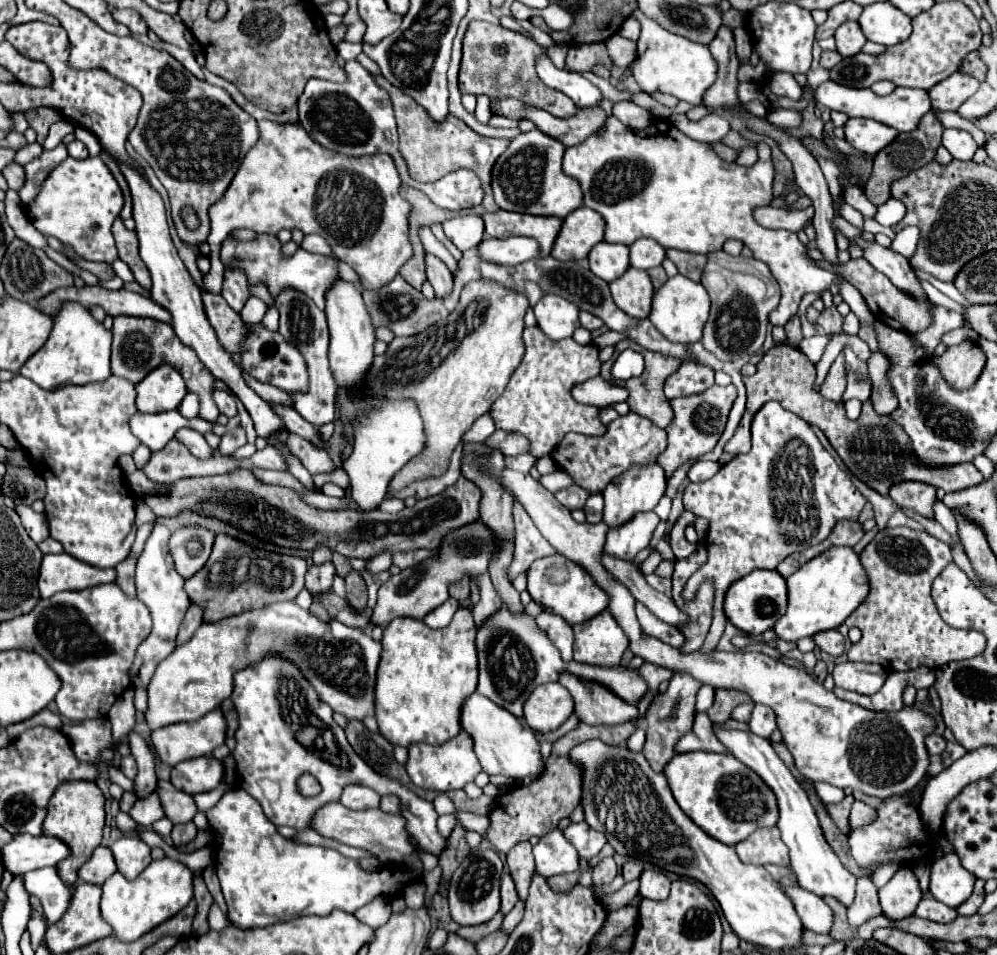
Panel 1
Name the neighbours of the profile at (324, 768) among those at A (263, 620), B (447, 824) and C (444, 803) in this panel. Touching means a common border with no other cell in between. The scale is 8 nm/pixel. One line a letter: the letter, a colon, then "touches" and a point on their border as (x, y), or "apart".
A: touches (291, 665)
B: touches (438, 829)
C: touches (434, 808)

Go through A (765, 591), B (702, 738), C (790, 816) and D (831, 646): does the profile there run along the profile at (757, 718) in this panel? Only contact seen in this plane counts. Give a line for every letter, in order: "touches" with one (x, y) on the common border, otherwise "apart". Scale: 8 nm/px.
A: apart
B: apart
C: touches (758, 735)
D: apart

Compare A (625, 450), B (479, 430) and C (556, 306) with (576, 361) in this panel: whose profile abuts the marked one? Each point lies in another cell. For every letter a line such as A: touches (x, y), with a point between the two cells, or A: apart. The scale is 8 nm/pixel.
A: touches (580, 434)
B: touches (492, 420)
C: touches (551, 338)

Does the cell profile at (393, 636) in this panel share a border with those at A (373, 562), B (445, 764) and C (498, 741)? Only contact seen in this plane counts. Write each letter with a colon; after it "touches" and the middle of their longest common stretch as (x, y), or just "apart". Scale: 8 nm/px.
A: apart
B: touches (434, 745)
C: touches (461, 709)

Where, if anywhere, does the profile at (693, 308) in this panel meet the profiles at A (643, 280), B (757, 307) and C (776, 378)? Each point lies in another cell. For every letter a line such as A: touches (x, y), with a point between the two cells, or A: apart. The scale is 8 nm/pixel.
A: touches (651, 303)
B: touches (709, 310)
C: apart

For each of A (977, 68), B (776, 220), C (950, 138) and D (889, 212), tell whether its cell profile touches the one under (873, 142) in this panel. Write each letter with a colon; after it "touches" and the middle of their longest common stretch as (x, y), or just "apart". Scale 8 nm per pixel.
A: apart
B: apart
C: apart
D: apart

